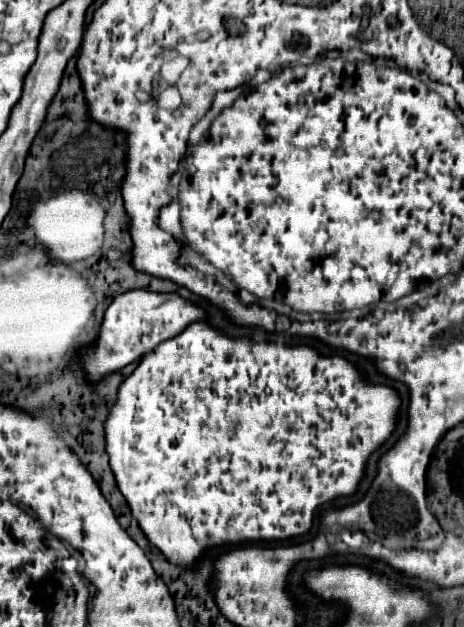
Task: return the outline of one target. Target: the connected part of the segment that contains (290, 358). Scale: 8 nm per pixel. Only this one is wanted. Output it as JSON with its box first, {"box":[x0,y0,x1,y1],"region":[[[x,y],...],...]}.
{"box":[104,323,400,567],"region":[[[192,323],[180,335],[160,343],[154,351],[144,355],[144,359],[140,361],[136,371],[124,381],[124,385],[120,385],[118,401],[112,407],[112,413],[108,415],[108,421],[104,425],[106,453],[110,457],[110,467],[116,475],[118,489],[126,497],[126,501],[128,501],[134,517],[138,519],[142,531],[146,533],[146,537],[168,557],[168,561],[176,561],[186,567],[188,563],[194,563],[198,559],[202,549],[216,549],[248,542],[292,539],[292,537],[308,533],[312,527],[316,507],[320,507],[324,501],[332,501],[336,495],[352,495],[356,491],[356,487],[364,475],[364,463],[366,463],[368,455],[374,449],[378,449],[392,435],[394,425],[396,425],[398,407],[400,407],[400,399],[392,387],[366,383],[364,377],[358,373],[358,369],[342,357],[336,357],[336,355],[322,357],[312,347],[306,347],[306,345],[286,347],[286,345],[274,345],[274,343],[250,343],[248,339],[228,339],[226,335],[222,335],[220,331],[212,329],[206,323]]]}

